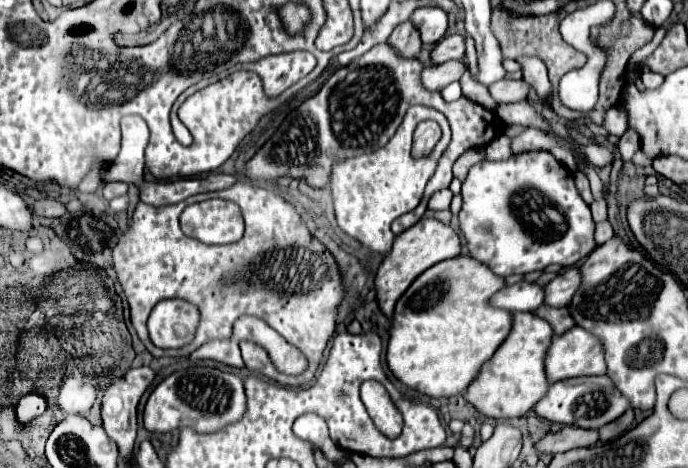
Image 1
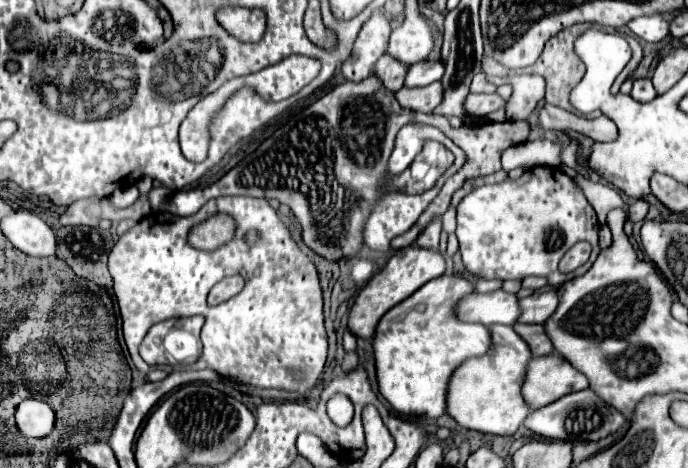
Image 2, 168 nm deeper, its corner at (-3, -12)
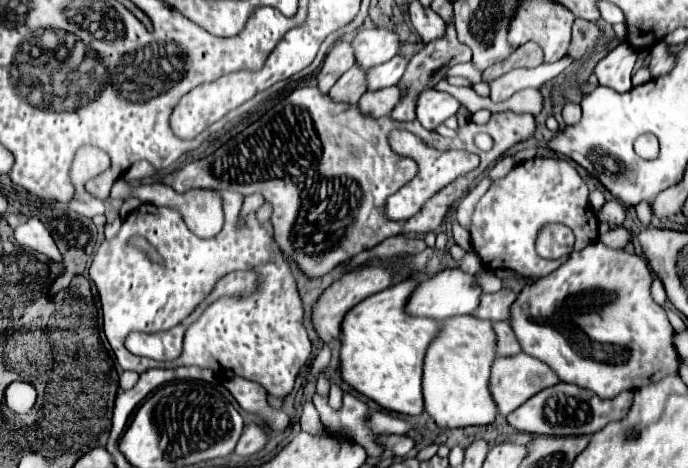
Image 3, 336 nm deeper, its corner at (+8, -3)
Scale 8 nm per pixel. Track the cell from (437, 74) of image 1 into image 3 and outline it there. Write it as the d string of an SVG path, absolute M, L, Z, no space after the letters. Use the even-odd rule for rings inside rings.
M385 87L379 91L367 91L359 101L357 107L365 117L385 117L395 107L395 103L401 99L401 93L397 87Z

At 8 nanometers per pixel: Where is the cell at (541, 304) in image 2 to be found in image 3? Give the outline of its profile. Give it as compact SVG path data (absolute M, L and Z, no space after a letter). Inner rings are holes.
M501 289L491 295L481 295L479 307L471 315L477 319L487 319L491 323L505 321L509 317L509 307L511 307L513 299L517 299L517 293L513 293L509 289Z

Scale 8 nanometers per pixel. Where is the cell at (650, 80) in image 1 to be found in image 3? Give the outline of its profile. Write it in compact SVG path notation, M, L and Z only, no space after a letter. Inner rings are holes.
M625 43L617 45L605 57L597 59L593 73L597 75L599 85L611 87L619 93L629 91L633 87L631 85L631 73L633 73L635 59L637 59L637 51Z

